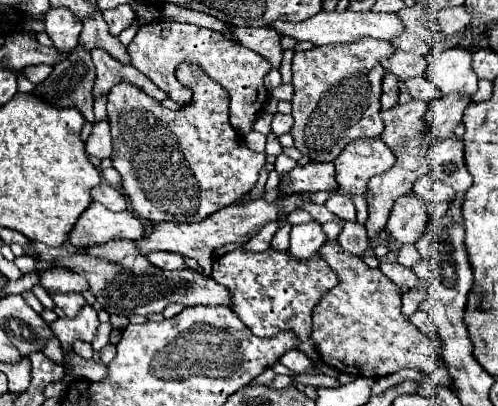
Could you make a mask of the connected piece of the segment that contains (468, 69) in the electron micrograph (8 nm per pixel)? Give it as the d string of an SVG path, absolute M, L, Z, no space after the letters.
M448 49L428 57L426 77L442 91L442 95L476 95L478 77L472 69L472 53L464 49Z

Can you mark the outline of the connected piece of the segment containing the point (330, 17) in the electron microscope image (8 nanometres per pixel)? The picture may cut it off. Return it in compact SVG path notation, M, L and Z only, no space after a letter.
M320 11L312 19L306 19L304 23L290 23L290 21L274 21L272 27L280 35L290 35L296 41L310 41L314 45L330 45L330 43L354 43L356 39L362 37L376 37L376 39L394 39L404 31L404 23L398 13L354 13L354 11L344 11L344 13L328 13Z

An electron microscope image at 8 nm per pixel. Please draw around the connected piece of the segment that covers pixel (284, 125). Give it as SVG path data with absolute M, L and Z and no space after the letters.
M276 113L274 121L272 121L272 131L276 131L276 135L284 135L284 133L288 133L292 129L292 123L294 123L294 119L290 115Z

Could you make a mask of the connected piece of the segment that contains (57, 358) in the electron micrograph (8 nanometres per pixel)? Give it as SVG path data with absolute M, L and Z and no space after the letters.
M50 339L50 341L46 343L46 347L42 349L42 353L44 353L48 359L52 359L54 363L62 363L62 361L64 361L64 355L62 355L62 349L60 349L58 339Z

